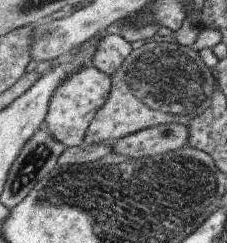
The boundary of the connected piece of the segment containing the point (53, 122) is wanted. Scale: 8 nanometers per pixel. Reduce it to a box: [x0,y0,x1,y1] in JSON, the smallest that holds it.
[43,64,110,148]

